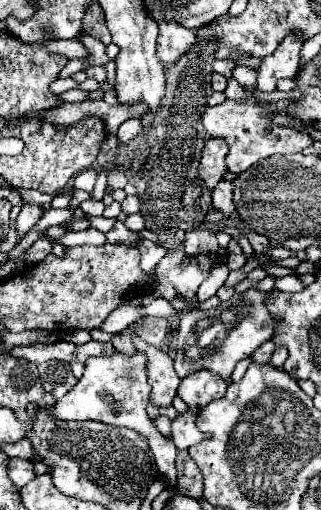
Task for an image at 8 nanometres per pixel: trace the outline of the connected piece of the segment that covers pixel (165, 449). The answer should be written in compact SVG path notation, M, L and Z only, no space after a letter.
M114 351L112 355L90 357L90 359L86 359L84 365L86 367L84 367L82 379L74 385L74 389L70 389L62 399L56 401L56 405L52 409L54 419L64 419L64 421L94 419L100 423L128 427L128 429L138 431L140 435L144 435L148 439L148 447L154 453L158 471L170 479L170 485L176 485L174 441L164 437L146 413L148 393L150 393L150 385L146 381L146 365L148 365L146 355L140 351L136 351L134 355L124 355L120 351Z

